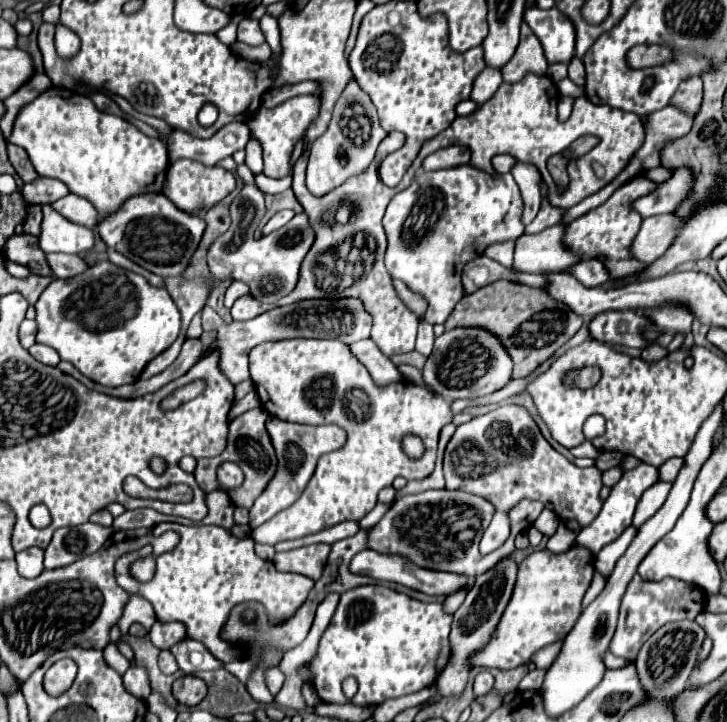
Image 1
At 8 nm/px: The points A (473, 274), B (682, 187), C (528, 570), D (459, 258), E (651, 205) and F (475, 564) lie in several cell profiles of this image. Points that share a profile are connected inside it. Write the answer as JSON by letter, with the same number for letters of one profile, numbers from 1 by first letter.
{"A":1,"B":2,"C":3,"D":4,"E":2,"F":5}

